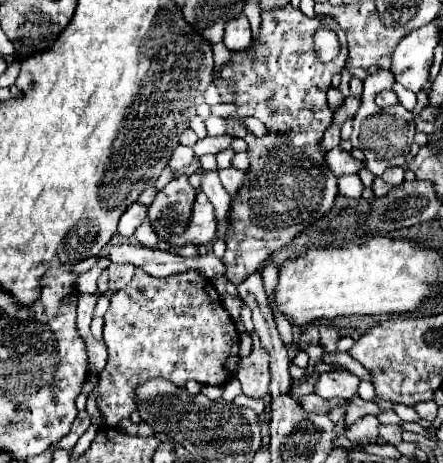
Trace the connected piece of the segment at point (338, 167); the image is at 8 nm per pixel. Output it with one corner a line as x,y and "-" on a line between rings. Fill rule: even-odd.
331,149
327,153
327,165
331,167
331,171
339,177
339,175
357,175
363,169
363,163
353,159
351,153
343,151
343,149

